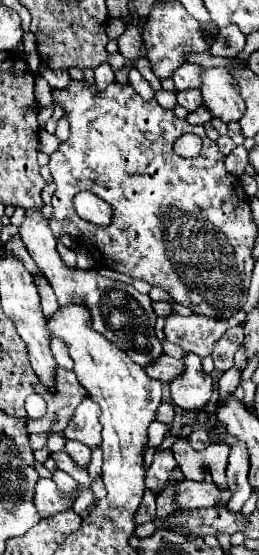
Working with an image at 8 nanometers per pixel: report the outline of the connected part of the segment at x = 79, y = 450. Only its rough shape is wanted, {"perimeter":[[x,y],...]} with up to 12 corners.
{"perimeter":[[67,440],[67,452],[79,466],[89,464],[91,448]]}

